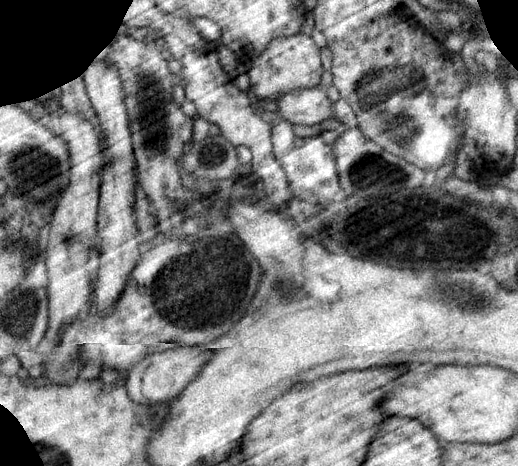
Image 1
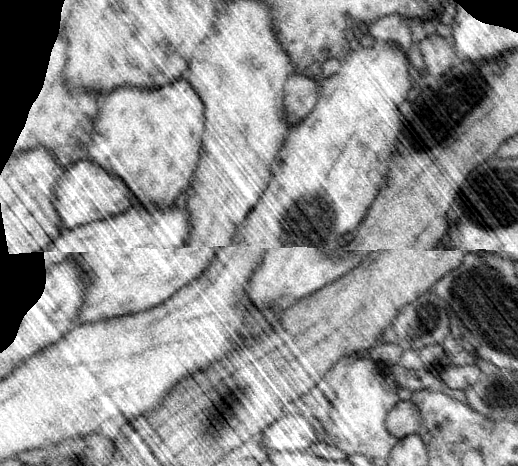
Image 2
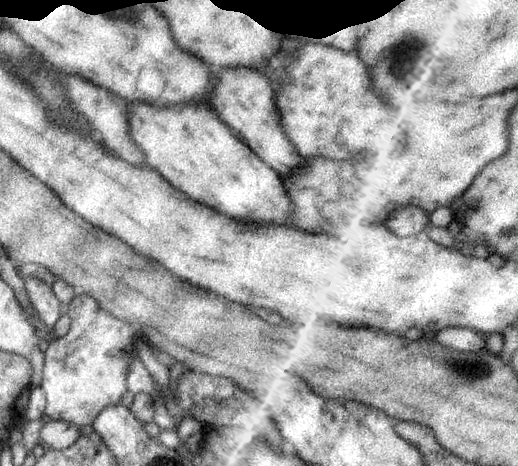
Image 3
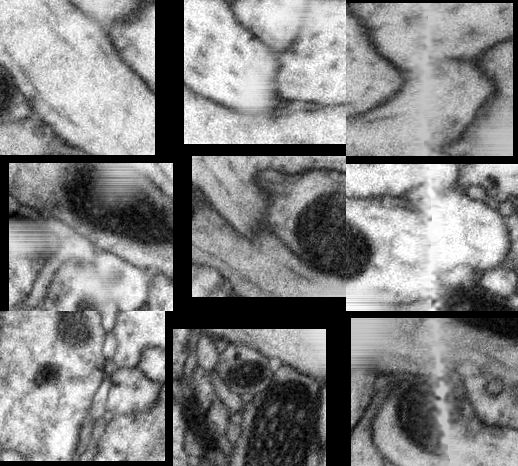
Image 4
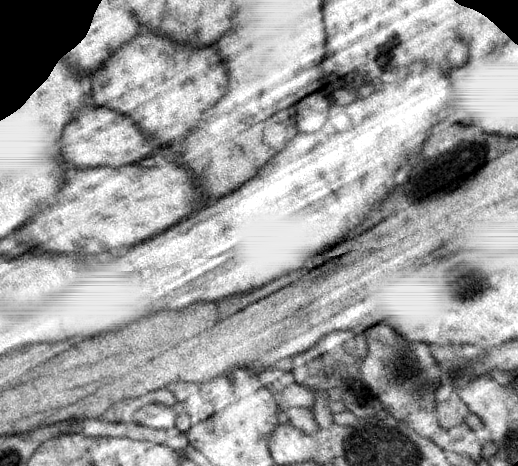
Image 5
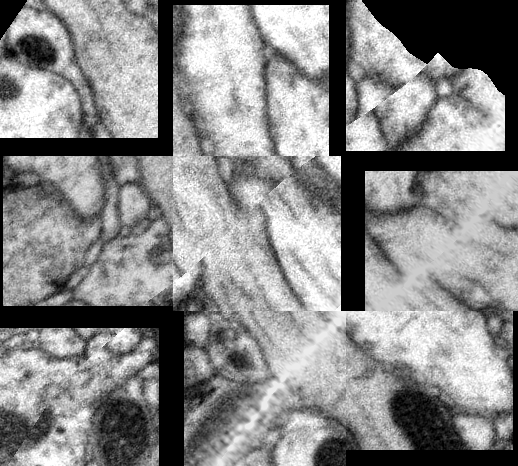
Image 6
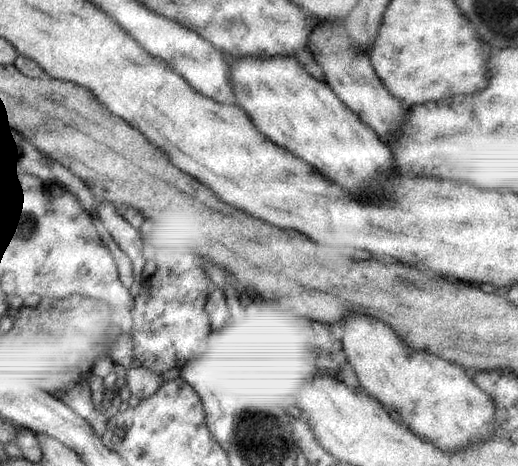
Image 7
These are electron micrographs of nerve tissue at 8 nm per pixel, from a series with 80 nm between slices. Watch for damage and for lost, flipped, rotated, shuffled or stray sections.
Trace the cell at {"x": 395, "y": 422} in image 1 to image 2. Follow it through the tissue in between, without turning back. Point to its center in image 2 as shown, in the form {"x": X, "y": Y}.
{"x": 87, "y": 191}

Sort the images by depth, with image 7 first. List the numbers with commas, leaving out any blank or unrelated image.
7, 3, 5, 6, 2, 4, 1

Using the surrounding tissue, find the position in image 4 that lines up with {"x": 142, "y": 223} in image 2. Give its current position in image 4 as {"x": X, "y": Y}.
{"x": 275, "y": 78}

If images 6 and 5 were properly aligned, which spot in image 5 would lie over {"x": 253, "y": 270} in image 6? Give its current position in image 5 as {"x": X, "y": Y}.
{"x": 250, "y": 316}

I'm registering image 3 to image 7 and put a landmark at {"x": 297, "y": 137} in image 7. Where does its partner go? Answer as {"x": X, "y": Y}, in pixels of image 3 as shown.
{"x": 211, "y": 194}

